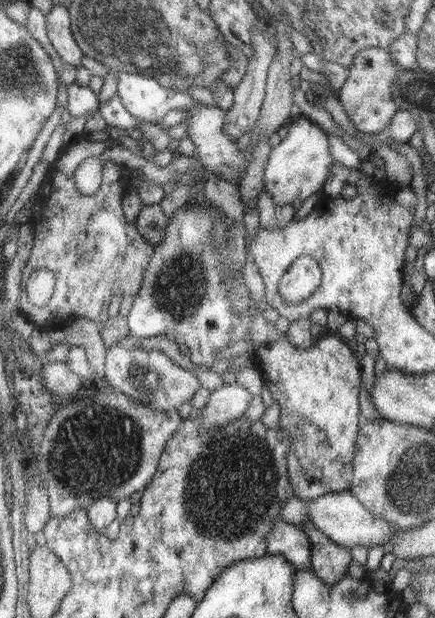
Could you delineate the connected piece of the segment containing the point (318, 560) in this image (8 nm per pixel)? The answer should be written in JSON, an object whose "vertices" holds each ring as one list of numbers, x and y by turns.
{"vertices":[[312,521,300,524,311,538,311,570,320,576,325,583,337,585,341,579,349,575,349,567,354,557,348,547,335,543,317,528]]}

